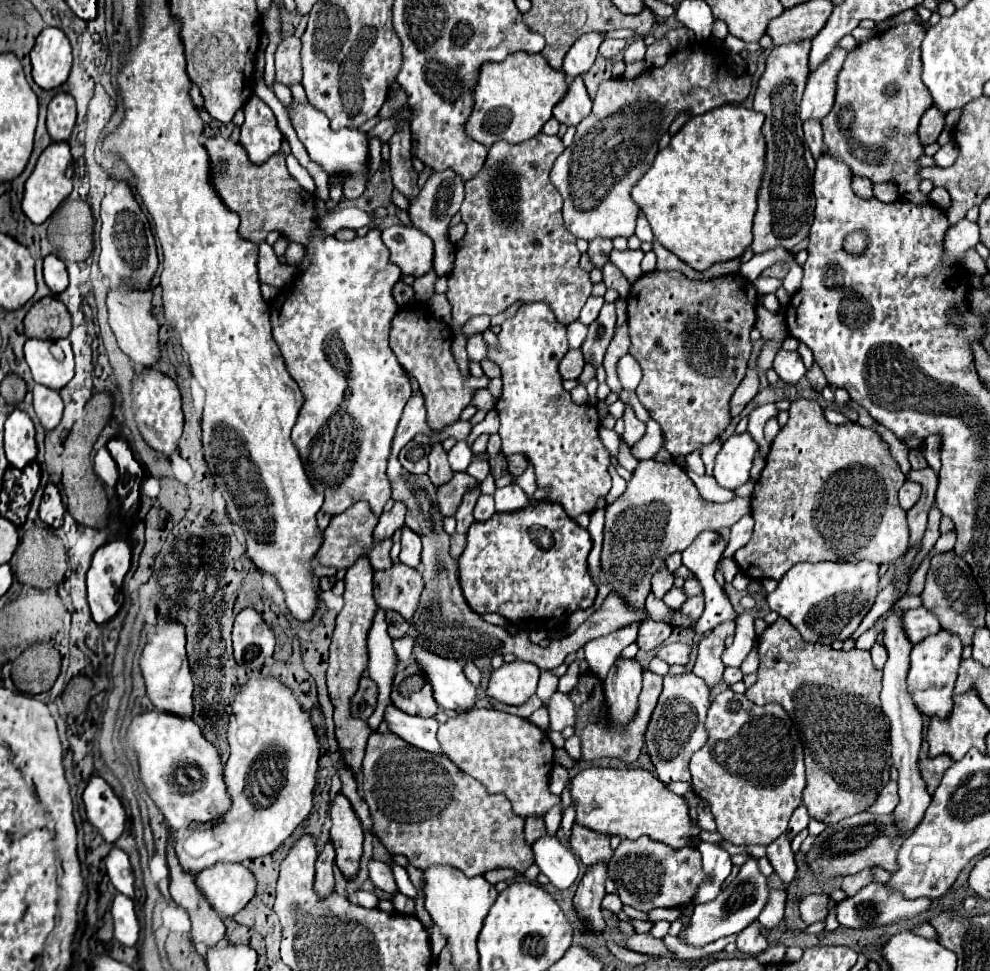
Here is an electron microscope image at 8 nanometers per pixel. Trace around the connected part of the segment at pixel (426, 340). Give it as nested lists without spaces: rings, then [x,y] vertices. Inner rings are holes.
[[[424,307],[402,309],[394,315],[392,331],[390,331],[392,351],[396,353],[400,365],[404,369],[408,369],[408,373],[418,381],[420,393],[424,397],[424,405],[428,411],[426,421],[428,421],[430,429],[434,429],[434,431],[440,431],[446,425],[458,421],[460,411],[464,407],[468,407],[472,393],[480,387],[486,387],[490,381],[488,377],[482,377],[482,379],[472,377],[472,385],[468,385],[468,379],[462,377],[462,373],[458,371],[450,343],[452,343],[450,327],[446,327],[444,323],[434,319]]]

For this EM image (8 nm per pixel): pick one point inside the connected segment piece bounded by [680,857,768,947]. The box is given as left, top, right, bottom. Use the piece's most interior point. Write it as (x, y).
(740, 903)

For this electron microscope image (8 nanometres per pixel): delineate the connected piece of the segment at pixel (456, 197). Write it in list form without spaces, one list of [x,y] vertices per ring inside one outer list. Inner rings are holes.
[[[444,169],[444,171],[432,173],[428,177],[426,185],[420,189],[420,195],[410,203],[408,215],[414,223],[414,227],[424,231],[434,241],[434,251],[436,251],[434,271],[436,271],[436,275],[448,275],[452,271],[454,245],[448,241],[448,223],[450,223],[452,215],[458,213],[458,209],[462,205],[462,199],[464,199],[464,181],[460,179],[460,175],[456,175],[456,171]]]

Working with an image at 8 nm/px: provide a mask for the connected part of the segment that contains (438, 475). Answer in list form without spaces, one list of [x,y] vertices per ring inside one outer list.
[[[432,443],[430,445],[430,453],[428,453],[428,461],[430,461],[430,469],[428,469],[428,477],[430,481],[440,487],[444,485],[454,473],[448,465],[448,459],[446,459],[446,451],[442,447],[442,443]]]

